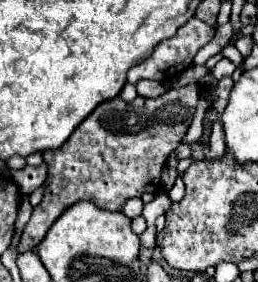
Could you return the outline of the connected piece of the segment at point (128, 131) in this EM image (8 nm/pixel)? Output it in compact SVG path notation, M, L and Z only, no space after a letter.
M193 83L181 89L169 89L157 99L137 97L131 103L121 97L109 99L73 131L61 149L43 151L43 161L47 163L45 193L21 235L19 253L39 245L49 225L79 201L93 201L101 209L119 211L131 197L141 197L147 191L157 193L161 189L161 171L169 155L177 149L193 121L199 93L201 87Z

